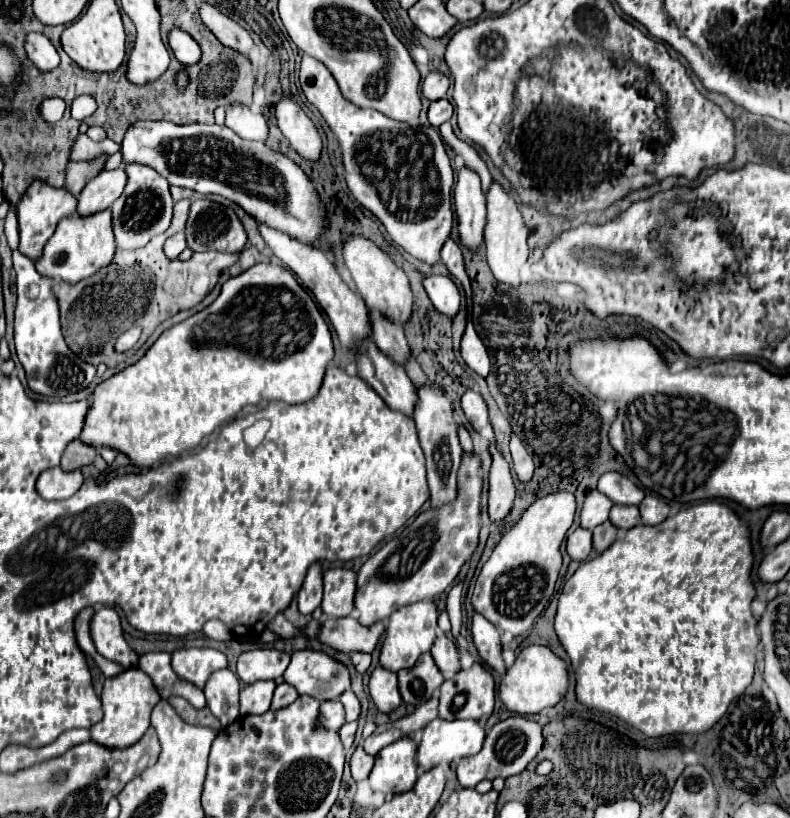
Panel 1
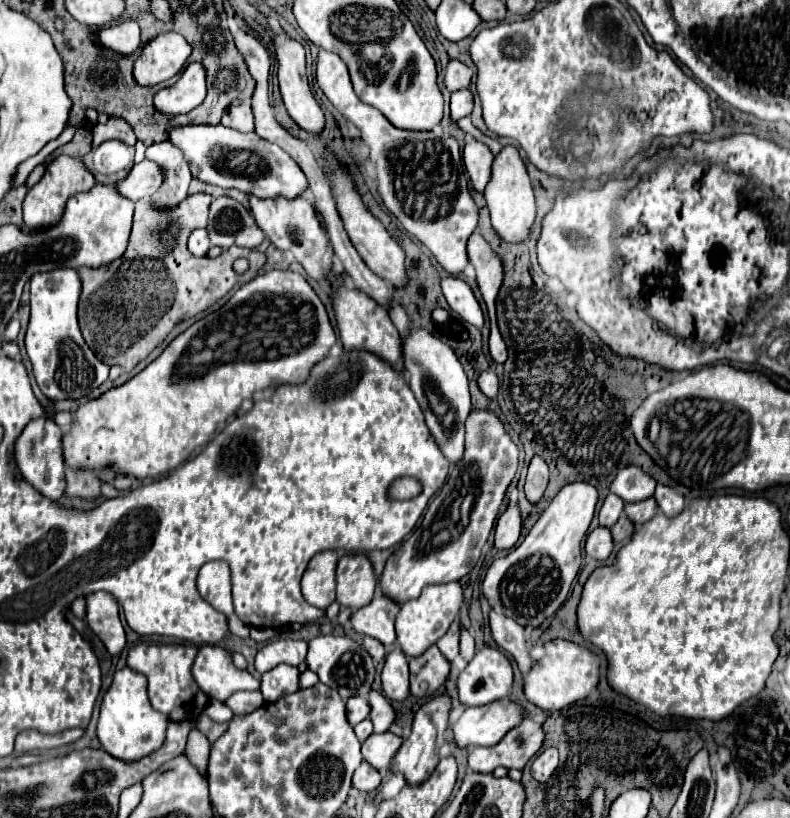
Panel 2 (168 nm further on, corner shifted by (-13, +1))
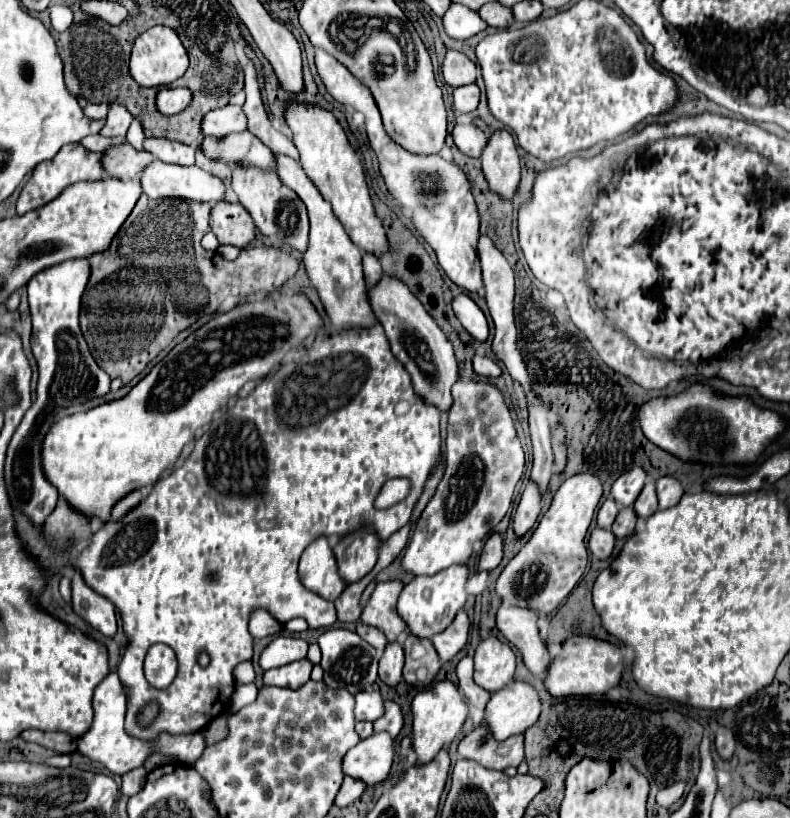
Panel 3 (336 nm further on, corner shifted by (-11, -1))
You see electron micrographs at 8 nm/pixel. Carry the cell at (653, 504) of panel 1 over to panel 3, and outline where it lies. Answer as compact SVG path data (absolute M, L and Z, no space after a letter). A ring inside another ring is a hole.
M663 476L657 482L657 496L659 496L659 508L661 510L671 508L671 506L675 506L681 500L683 486L681 486L679 480L675 480L671 476Z

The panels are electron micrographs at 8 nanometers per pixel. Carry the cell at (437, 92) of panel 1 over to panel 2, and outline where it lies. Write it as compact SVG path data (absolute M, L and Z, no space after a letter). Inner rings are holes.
M451 60L449 66L447 66L447 70L445 70L443 82L445 82L445 88L449 92L457 92L457 90L463 90L463 88L469 86L471 76L473 76L473 72L471 72L469 66L465 66L459 60Z

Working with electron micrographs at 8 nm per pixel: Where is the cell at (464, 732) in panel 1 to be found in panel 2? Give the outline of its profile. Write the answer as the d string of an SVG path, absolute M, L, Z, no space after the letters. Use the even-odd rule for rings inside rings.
M497 700L493 704L481 706L481 708L467 708L457 722L449 724L449 736L455 742L457 748L469 748L475 746L495 746L511 728L515 728L523 718L523 708L509 700Z

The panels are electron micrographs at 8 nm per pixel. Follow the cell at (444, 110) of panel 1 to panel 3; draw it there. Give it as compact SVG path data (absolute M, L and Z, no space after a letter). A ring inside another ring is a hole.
M467 84L461 88L453 90L453 106L459 112L475 112L479 104L479 86L477 84Z

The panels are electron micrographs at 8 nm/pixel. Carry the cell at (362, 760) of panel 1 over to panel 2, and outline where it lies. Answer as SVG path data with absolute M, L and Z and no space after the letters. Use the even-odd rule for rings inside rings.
M363 760L361 766L355 770L353 784L355 784L361 792L373 792L373 790L381 784L381 774L379 774L377 770L373 770L371 764L365 764L365 760Z

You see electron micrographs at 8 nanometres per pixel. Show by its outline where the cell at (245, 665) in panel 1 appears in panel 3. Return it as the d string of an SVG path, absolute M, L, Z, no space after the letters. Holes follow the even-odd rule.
M277 636L261 654L261 668L271 670L279 668L285 664L291 664L295 660L301 660L307 656L307 642L301 638L291 638L291 636Z

